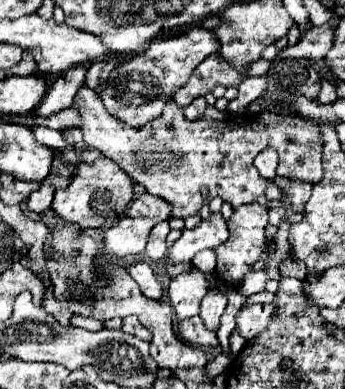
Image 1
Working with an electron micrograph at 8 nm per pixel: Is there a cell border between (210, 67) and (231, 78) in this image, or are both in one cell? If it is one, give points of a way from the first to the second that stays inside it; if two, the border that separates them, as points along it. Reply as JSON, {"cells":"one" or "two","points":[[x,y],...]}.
{"cells":"one","points":[[219,75]]}

